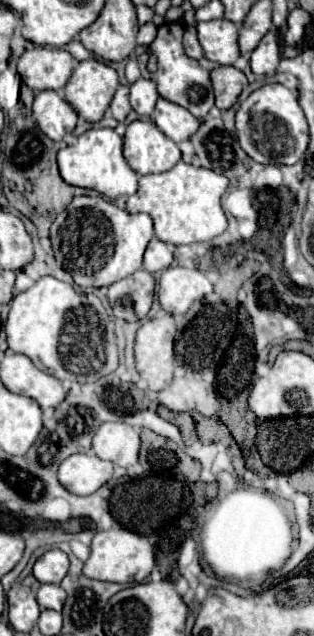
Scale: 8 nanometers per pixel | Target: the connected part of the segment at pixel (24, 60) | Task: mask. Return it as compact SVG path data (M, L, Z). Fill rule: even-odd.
M35 46L19 58L17 72L31 90L61 90L71 78L77 60L61 48Z

